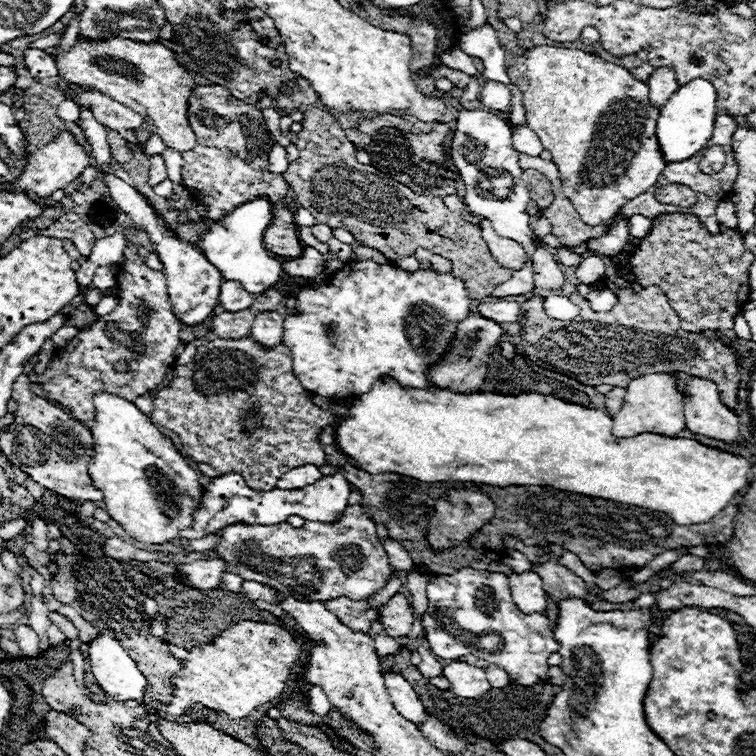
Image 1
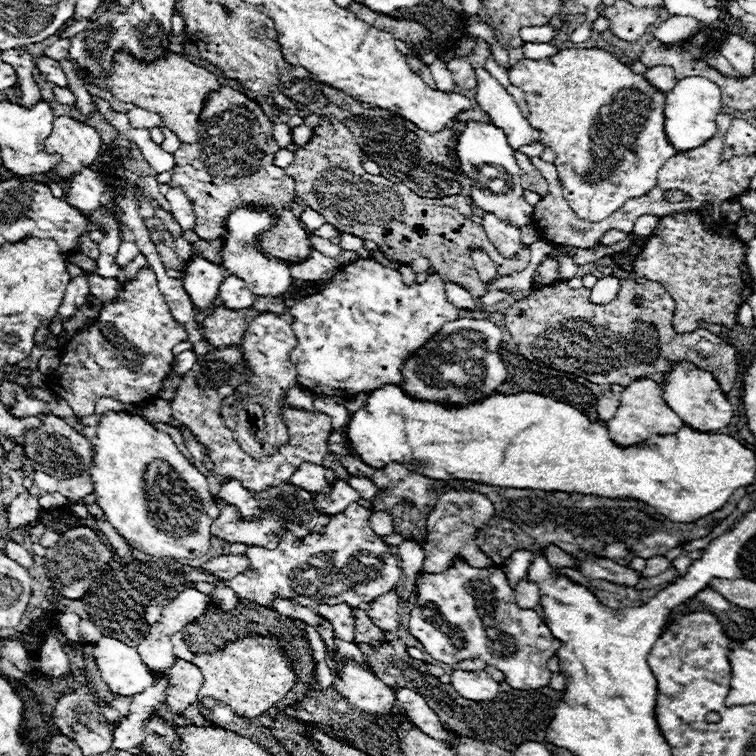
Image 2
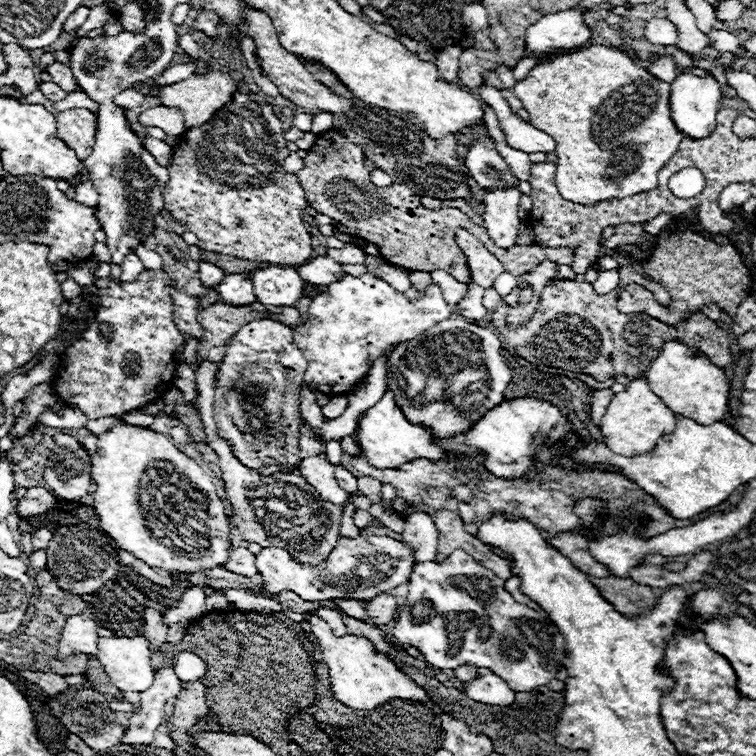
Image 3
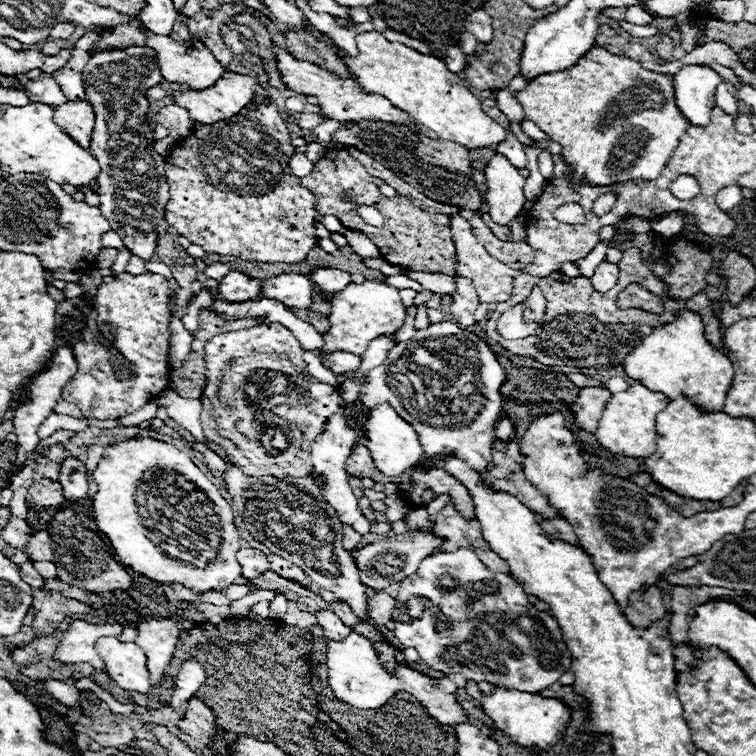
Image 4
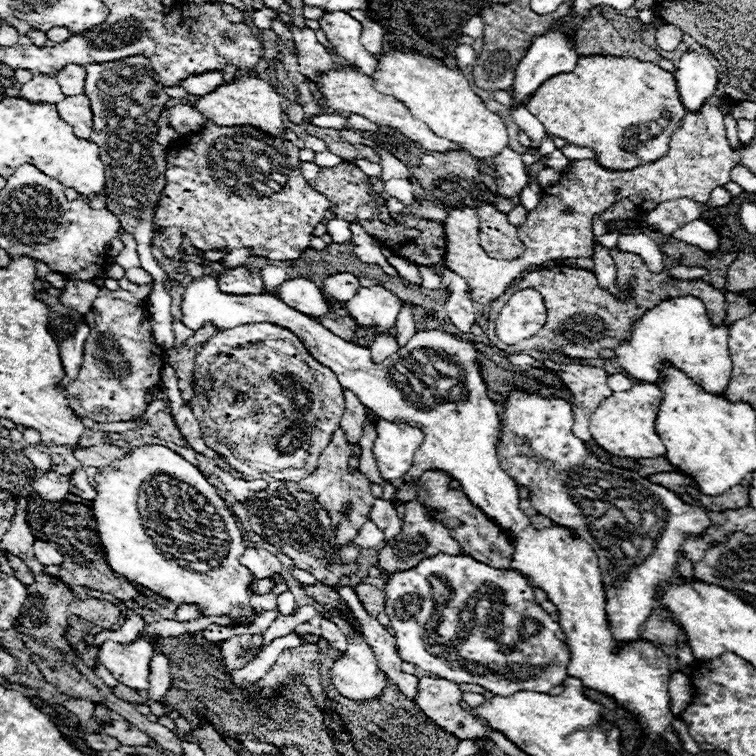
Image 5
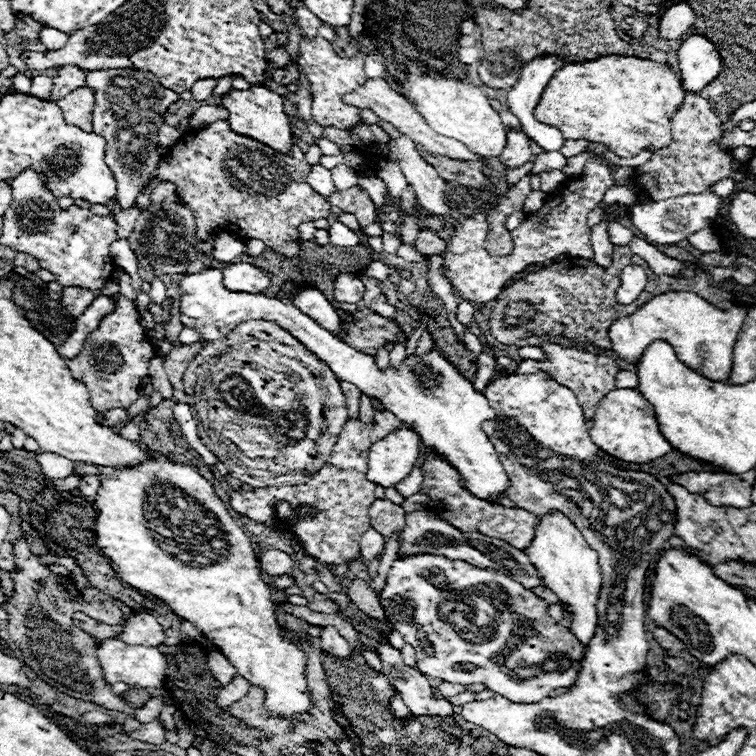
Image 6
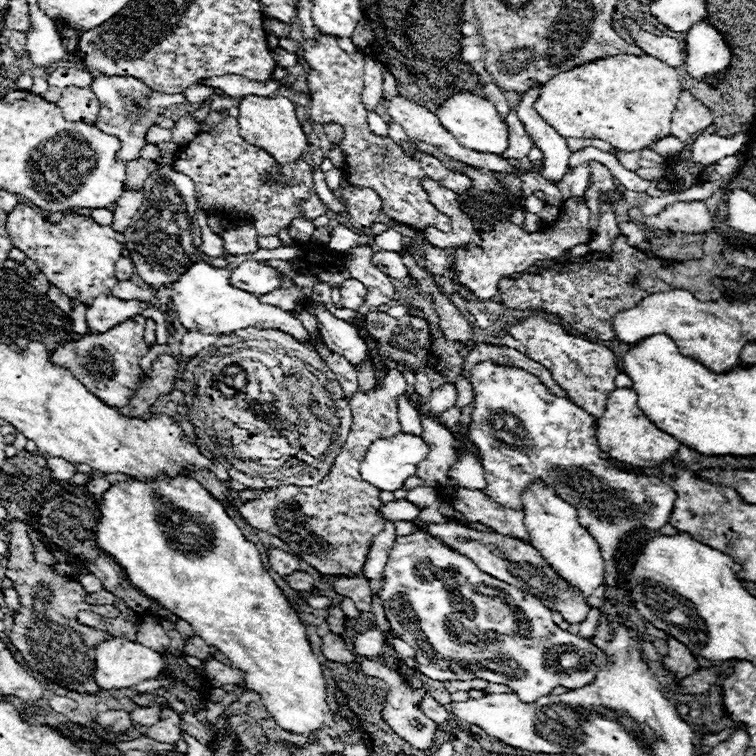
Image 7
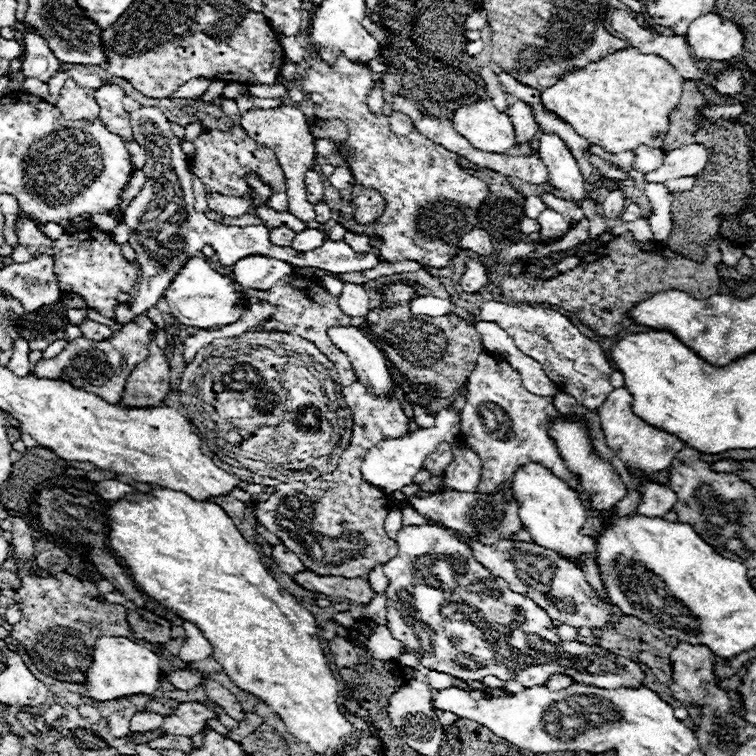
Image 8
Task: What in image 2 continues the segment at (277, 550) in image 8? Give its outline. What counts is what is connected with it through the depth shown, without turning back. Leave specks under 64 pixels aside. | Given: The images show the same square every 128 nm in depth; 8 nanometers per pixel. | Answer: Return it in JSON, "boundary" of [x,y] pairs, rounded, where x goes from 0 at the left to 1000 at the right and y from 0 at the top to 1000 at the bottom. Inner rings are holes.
{"boundary":[[[288,735],[288,738],[278,738],[275,743],[270,743],[265,751],[275,754],[278,759],[283,759],[291,767],[304,767],[307,762],[315,759],[315,754],[325,754],[331,749],[331,743],[320,735]]]}

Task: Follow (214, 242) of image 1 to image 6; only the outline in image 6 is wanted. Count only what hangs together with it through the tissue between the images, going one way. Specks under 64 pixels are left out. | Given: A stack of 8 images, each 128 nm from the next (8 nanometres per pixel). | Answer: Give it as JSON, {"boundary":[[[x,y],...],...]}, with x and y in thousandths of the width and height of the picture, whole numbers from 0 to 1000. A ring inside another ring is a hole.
{"boundary":[[[407,378],[397,384],[392,392],[386,392],[386,402],[394,410],[402,410],[402,415],[407,415],[410,421],[418,421],[418,426],[423,426],[423,431],[429,431],[431,437],[439,437],[439,442],[444,444],[452,442],[450,421],[444,410],[439,407],[437,397],[421,381]]]}

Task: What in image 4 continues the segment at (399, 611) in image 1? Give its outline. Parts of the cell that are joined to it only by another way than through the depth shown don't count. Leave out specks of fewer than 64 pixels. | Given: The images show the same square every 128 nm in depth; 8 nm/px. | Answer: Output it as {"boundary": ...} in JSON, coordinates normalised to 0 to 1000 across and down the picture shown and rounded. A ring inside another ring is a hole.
{"boundary":[[[489,783],[487,788],[487,817],[497,825],[497,828],[508,828],[519,820],[519,807],[521,807],[524,794],[511,786],[511,783]]]}

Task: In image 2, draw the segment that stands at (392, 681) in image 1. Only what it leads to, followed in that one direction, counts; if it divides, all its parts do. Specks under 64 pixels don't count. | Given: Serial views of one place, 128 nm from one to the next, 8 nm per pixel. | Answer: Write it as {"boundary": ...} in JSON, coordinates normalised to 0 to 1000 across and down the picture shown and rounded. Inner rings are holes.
{"boundary":[[[524,910],[524,926],[529,929],[526,934],[534,939],[534,944],[540,944],[540,950],[563,971],[569,971],[577,979],[590,979],[598,968],[587,966],[579,947],[566,937],[566,931],[561,929],[561,923],[540,910]]]}

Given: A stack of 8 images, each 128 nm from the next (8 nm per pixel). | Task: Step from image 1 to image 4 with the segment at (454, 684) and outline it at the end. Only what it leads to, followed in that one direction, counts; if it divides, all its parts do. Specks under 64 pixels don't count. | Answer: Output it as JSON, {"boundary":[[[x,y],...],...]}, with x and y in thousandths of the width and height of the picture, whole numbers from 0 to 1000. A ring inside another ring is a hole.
{"boundary":[[[656,907],[651,918],[638,918],[635,923],[635,934],[638,939],[653,952],[653,958],[672,968],[675,976],[680,976],[680,981],[685,981],[688,987],[712,987],[714,992],[722,992],[725,987],[730,987],[733,981],[738,981],[743,976],[743,966],[749,963],[751,952],[754,952],[754,939],[743,931],[735,929],[730,923],[717,923],[712,918],[701,918],[701,915],[685,915],[685,913],[669,913],[664,907]]]}

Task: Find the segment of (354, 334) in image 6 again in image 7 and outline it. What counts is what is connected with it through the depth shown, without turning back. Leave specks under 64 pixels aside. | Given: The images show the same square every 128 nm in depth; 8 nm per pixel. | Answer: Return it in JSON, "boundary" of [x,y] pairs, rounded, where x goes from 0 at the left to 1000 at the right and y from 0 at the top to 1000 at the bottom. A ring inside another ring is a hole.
{"boundary":[[[487,413],[484,423],[484,439],[487,450],[497,455],[497,466],[505,474],[516,474],[529,481],[542,481],[548,489],[566,484],[566,460],[569,460],[569,437],[566,426],[550,418],[534,418],[534,421],[519,421],[511,413]],[[493,475],[483,476],[474,485],[471,485],[474,495],[475,516],[487,519],[497,509],[496,484]]]}

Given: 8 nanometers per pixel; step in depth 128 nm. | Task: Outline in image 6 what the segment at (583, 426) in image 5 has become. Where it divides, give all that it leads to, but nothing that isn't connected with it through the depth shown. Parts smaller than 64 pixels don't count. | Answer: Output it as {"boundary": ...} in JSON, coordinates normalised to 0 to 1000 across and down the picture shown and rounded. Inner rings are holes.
{"boundary":[[[717,455],[717,463],[725,466],[725,476],[722,479],[709,479],[709,476],[693,476],[685,484],[685,492],[725,492],[735,505],[741,505],[743,511],[751,511],[762,526],[765,534],[772,540],[772,553],[783,553],[788,534],[810,516],[812,511],[812,500],[817,495],[817,484],[810,474],[804,471],[786,471],[778,466],[767,466],[762,460],[746,460],[741,455]]]}

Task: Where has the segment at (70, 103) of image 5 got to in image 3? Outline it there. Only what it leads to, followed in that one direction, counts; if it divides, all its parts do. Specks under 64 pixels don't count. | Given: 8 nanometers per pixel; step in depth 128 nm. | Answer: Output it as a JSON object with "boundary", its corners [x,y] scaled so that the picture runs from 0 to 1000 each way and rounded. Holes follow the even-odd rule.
{"boundary":[[[95,143],[74,151],[74,161],[74,183],[82,183],[106,212],[114,212],[127,188],[127,151],[111,143]]]}

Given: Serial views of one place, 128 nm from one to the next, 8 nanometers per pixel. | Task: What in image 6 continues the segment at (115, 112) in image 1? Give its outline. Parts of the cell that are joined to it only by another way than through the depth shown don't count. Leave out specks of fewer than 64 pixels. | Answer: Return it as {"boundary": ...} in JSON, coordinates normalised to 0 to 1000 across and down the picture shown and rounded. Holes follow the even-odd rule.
{"boundary":[[[267,140],[267,143],[257,146],[249,156],[251,156],[251,169],[262,172],[265,167],[275,167],[275,161],[299,159],[302,148],[296,143],[288,143],[288,140]]]}

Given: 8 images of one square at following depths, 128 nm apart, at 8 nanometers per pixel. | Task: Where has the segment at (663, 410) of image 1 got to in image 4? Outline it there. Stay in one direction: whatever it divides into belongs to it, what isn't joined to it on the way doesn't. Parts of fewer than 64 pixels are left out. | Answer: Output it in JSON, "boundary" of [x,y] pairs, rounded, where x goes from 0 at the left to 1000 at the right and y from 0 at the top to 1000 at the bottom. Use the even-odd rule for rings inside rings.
{"boundary":[[[755,492],[755,493],[750,493],[749,496],[766,513],[800,511],[799,507],[794,507],[794,505],[791,505],[788,503],[784,503],[783,500],[778,500],[774,496],[769,495],[769,493],[757,493]],[[841,505],[825,519],[810,521],[807,532],[799,540],[794,553],[788,582],[807,598],[833,603],[833,606],[852,606],[868,598],[868,550],[884,537],[884,526],[878,521],[857,516],[852,508]]]}

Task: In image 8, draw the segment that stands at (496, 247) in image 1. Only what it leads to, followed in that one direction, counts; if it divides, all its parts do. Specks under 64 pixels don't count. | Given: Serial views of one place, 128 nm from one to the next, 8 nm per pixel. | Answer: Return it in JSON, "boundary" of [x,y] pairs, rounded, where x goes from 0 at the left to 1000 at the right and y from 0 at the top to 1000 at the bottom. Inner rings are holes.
{"boundary":[[[683,132],[669,151],[677,156],[677,167],[683,172],[683,190],[701,190],[704,180],[712,172],[712,164],[704,153],[704,146],[698,138],[693,138],[690,132]]]}

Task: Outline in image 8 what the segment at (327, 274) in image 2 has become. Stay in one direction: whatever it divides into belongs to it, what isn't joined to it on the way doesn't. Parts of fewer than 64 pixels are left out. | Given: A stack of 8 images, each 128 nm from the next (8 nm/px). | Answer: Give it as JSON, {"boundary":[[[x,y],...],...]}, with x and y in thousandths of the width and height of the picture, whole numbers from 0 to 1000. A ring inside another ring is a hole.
{"boundary":[[[463,373],[455,376],[455,384],[447,392],[447,405],[463,421],[471,421],[471,418],[481,418],[484,421],[489,407],[487,407],[487,392],[484,392],[481,378],[463,376]]]}

